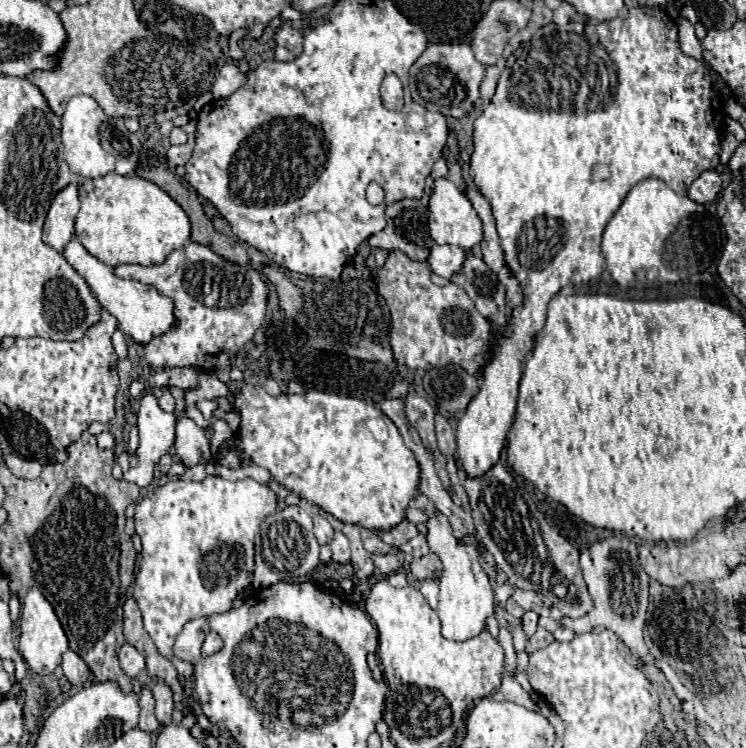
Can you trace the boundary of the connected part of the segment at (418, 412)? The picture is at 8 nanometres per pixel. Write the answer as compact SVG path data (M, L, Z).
M410 390L408 396L404 398L404 412L406 412L406 418L410 422L410 426L414 426L422 438L422 444L428 448L428 452L432 454L434 458L434 466L436 466L436 472L438 472L438 478L442 480L442 486L450 486L450 480L448 480L448 474L446 474L446 468L444 468L444 456L440 454L438 446L436 446L436 434L434 434L434 406L424 398L420 396L418 392Z

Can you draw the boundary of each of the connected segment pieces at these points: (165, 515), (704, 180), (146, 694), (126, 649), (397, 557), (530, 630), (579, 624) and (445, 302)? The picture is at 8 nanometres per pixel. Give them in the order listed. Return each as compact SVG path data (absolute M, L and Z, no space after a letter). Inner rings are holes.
M208 476L202 482L186 482L182 478L166 482L162 488L146 494L136 504L136 534L142 540L142 558L134 580L134 598L142 610L144 628L154 640L162 656L174 662L178 674L186 680L192 676L192 666L178 660L172 652L174 640L182 626L200 616L212 616L232 608L232 600L238 590L252 582L254 570L254 536L264 518L278 510L276 494L256 480L224 480L220 476Z
M707 170L692 182L688 196L698 204L706 204L706 202L712 202L721 190L722 178L720 174L716 170Z
M144 686L140 692L140 724L138 726L144 732L156 732L160 728L160 722L154 716L154 698L148 686Z
M128 642L122 646L118 658L120 658L120 666L122 666L122 670L124 670L126 676L132 678L132 680L146 668L144 656L142 656L134 646L130 646Z
M390 552L390 554L384 554L384 556L372 556L372 562L384 574L390 574L390 572L398 570L404 564L404 558L402 558L400 552Z
M526 612L522 616L522 624L524 624L524 632L526 636L532 636L536 632L536 624L538 624L538 614L536 612Z
M614 532L612 536L590 544L580 558L580 568L584 580L588 584L588 592L594 600L594 608L588 616L572 619L564 617L558 623L574 632L590 632L594 626L602 626L612 630L638 658L650 664L654 658L648 654L648 648L642 640L642 630L646 622L646 606L648 606L648 576L642 570L642 562L638 556L638 542Z
M398 250L390 252L382 268L374 270L374 280L390 308L390 346L396 362L412 370L458 364L468 374L480 374L490 354L490 324L478 314L474 302L460 286L454 282L446 286L432 284L428 266L410 260Z

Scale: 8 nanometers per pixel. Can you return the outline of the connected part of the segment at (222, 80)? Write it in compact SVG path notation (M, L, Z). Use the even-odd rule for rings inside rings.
M228 62L220 68L220 74L212 86L212 94L214 98L226 98L234 94L244 82L246 82L246 74L240 74L238 68L232 62Z

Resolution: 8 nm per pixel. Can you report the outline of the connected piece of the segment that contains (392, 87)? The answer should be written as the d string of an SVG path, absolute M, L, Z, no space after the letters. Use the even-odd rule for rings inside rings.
M388 74L388 78L382 80L380 86L380 94L382 94L382 102L388 110L400 110L402 108L402 84L394 74Z

